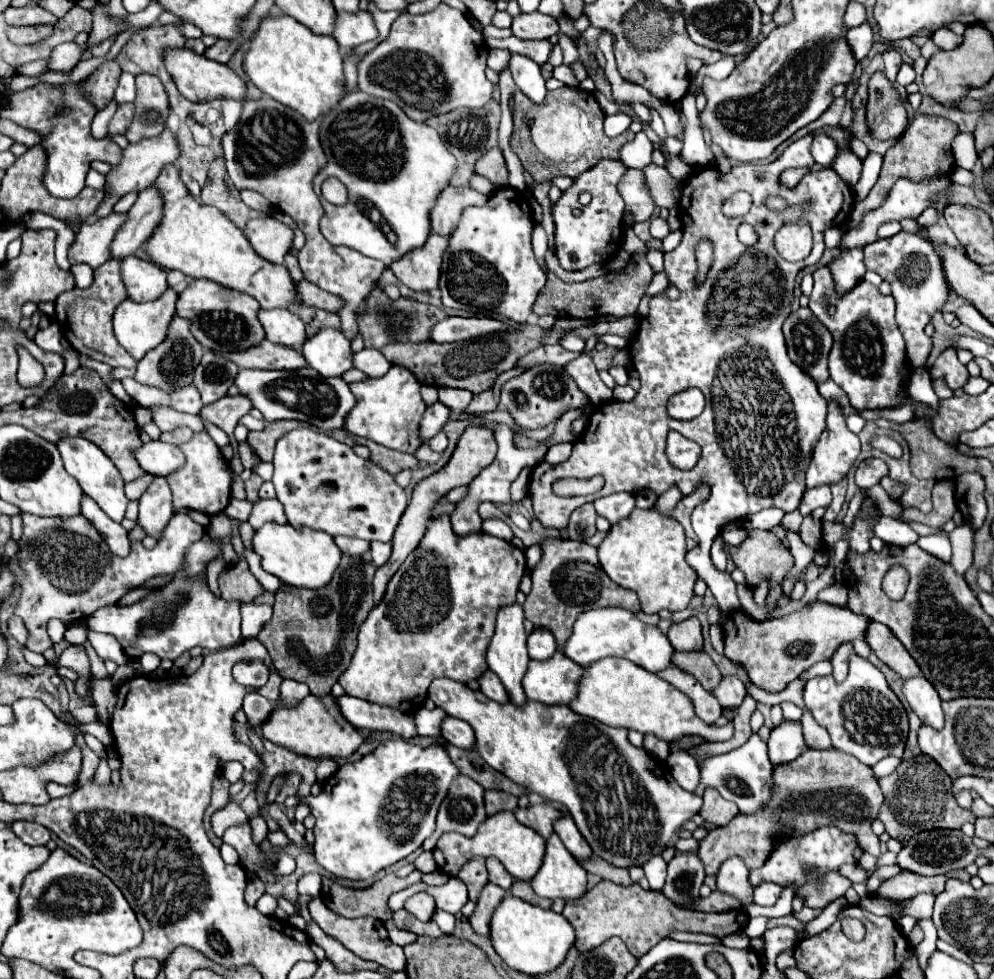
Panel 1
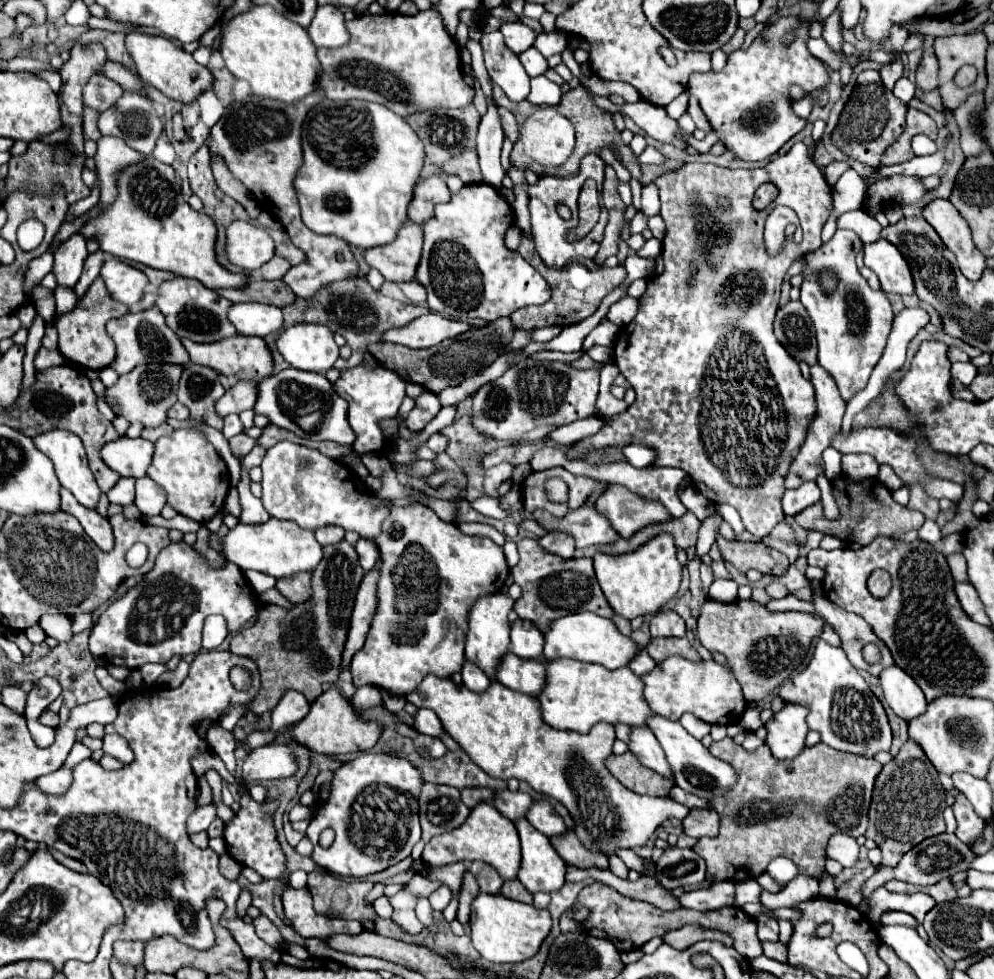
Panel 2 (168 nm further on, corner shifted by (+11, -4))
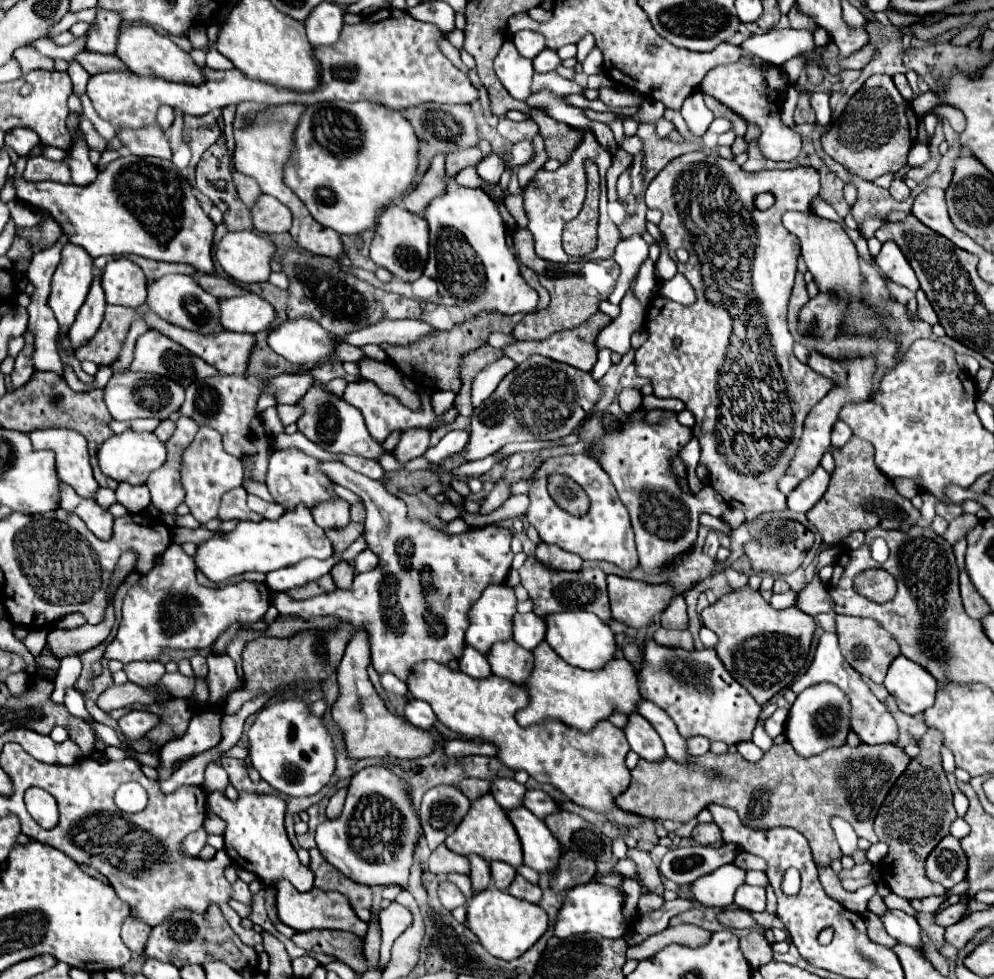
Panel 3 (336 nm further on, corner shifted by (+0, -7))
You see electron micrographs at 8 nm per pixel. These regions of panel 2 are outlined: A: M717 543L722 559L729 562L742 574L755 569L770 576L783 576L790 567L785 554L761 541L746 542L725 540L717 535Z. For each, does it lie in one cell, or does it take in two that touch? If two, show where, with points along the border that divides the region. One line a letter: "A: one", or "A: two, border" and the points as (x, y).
A: one

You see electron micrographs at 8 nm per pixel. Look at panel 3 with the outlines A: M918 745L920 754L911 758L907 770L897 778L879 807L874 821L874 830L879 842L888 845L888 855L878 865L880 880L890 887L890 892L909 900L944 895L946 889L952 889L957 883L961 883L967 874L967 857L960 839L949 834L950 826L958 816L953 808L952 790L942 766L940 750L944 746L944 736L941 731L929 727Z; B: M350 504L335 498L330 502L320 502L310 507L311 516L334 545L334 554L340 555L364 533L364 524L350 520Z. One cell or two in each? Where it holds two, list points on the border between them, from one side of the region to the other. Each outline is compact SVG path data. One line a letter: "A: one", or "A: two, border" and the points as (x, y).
A: two, border (949, 834), (925, 858), (926, 875), (938, 882), (945, 890)
B: two, border (350, 522), (338, 529), (325, 530)

